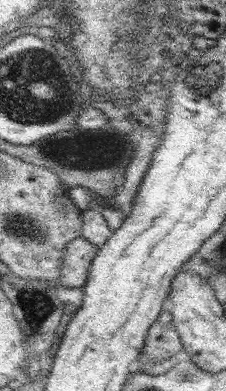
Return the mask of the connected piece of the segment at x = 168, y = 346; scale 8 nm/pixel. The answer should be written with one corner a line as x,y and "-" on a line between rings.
163,308
159,318
148,330
143,355
158,363
183,355
183,343
179,338
179,333
174,330
169,308

